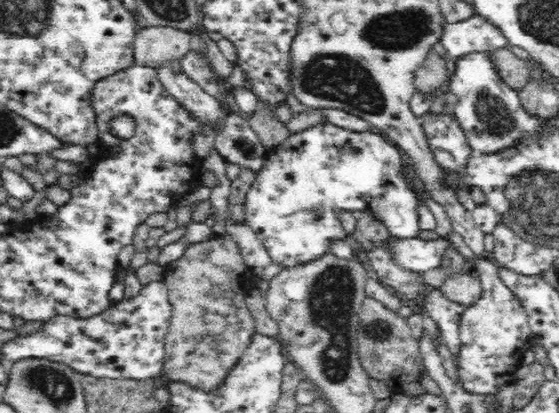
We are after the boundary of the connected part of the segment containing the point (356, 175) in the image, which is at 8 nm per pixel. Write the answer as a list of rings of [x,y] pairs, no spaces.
[[[328,121],[291,134],[283,145],[269,150],[265,169],[256,175],[246,195],[245,222],[264,244],[273,263],[290,268],[317,259],[329,251],[333,239],[348,239],[339,219],[342,211],[361,212],[371,209],[391,235],[405,240],[421,237],[421,207],[421,200],[406,186],[403,159],[395,143],[384,135],[355,133]]]

